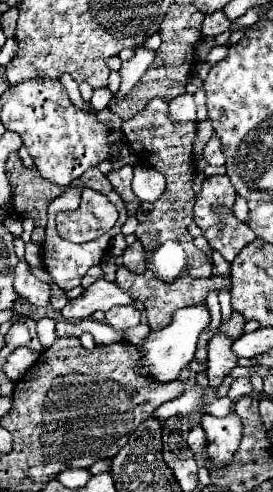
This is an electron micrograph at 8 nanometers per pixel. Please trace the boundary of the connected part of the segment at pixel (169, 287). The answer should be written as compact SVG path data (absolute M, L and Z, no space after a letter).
M121 266L121 268L117 268L117 284L121 284L121 288L125 288L133 298L137 298L145 304L147 322L149 322L151 330L161 330L161 328L171 324L173 312L177 308L193 306L193 304L205 304L205 298L209 294L209 290L215 290L215 292L229 290L229 276L195 279L186 274L177 278L177 280L173 280L173 282L163 282L157 276L153 276L153 272L149 272L149 270L143 272L143 274L133 274L125 266Z

